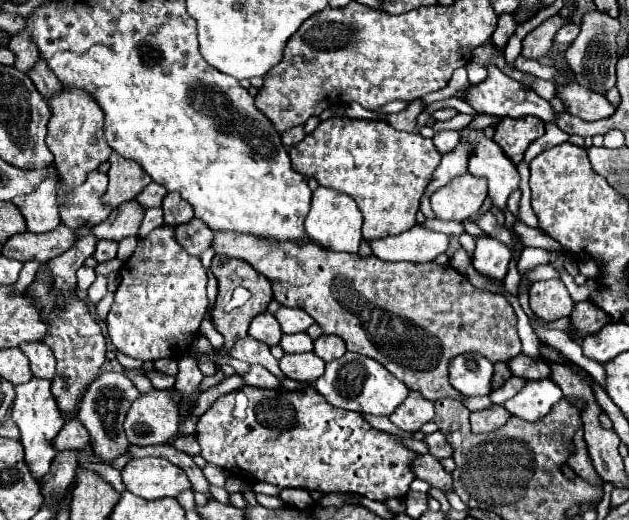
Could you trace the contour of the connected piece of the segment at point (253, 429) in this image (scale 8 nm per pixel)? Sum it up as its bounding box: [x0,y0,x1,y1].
[197,385,415,501]

